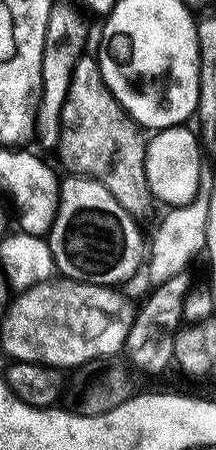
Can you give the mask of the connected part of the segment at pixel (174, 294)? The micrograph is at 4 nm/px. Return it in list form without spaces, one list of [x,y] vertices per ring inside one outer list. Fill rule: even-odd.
[[[182,271],[168,281],[157,283],[152,288],[153,292],[145,298],[144,305],[141,303],[137,307],[126,345],[127,363],[135,371],[137,368],[148,376],[156,376],[168,363],[170,365],[173,363],[176,332],[185,319],[184,299],[188,296],[188,275],[187,271]]]

